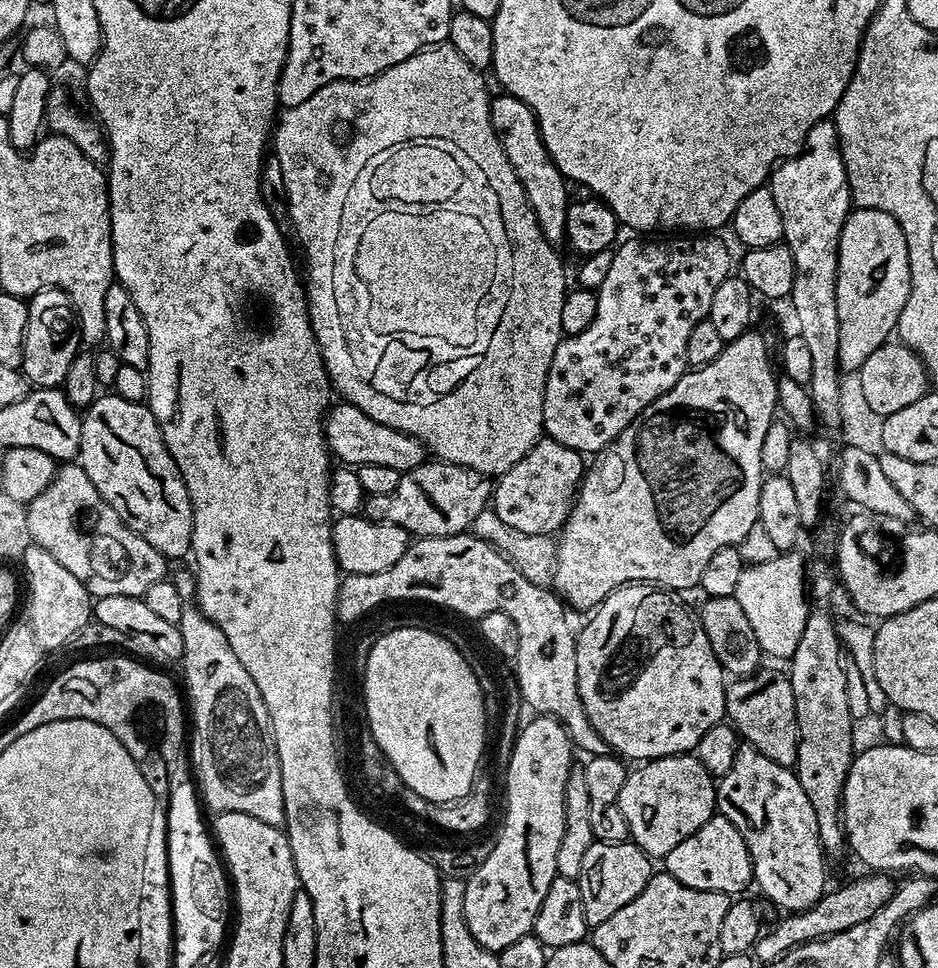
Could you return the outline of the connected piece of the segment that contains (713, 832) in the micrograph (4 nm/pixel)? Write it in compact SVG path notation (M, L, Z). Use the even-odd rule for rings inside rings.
M719 814L712 816L706 826L694 830L686 842L678 842L670 854L663 856L662 868L678 878L682 886L690 886L694 890L740 894L747 884L753 883L752 859L746 842L734 825Z

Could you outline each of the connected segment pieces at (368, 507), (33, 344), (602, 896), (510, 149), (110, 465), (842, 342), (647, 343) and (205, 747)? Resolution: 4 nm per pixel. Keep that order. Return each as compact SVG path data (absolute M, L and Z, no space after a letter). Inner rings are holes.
M433 459L403 473L398 486L394 486L390 494L367 497L362 512L370 520L402 526L402 530L416 538L456 536L468 532L478 514L485 511L492 489L491 481L480 472Z
M44 288L28 300L28 321L26 322L26 338L24 339L24 363L22 371L29 385L37 388L60 388L66 378L66 370L70 370L70 362L81 351L82 336L76 333L78 317L72 307L72 297L60 288Z
M593 842L582 858L578 877L582 890L582 910L586 910L588 925L595 926L606 922L606 918L611 918L617 910L622 910L626 902L634 902L634 898L642 894L646 882L654 875L652 864L653 861L637 844Z
M507 94L493 95L492 125L496 137L506 150L506 158L510 158L510 166L514 166L514 174L518 174L518 182L522 182L522 190L526 190L526 198L532 207L534 218L538 218L538 226L542 230L544 239L556 246L565 239L564 227L566 214L570 203L568 196L569 181L565 180L558 166L550 158L544 145L544 135L540 132L540 122L530 110L516 96Z
M115 394L104 395L97 395L80 421L80 467L86 470L90 482L94 482L102 498L119 514L127 528L146 538L146 542L150 542L150 546L154 546L154 550L161 552L165 558L187 557L192 547L192 499L170 450L164 445L154 414L147 403L130 402Z
M853 207L842 226L838 246L838 278L836 279L836 301L838 302L838 358L845 373L859 373L860 368L883 344L889 343L896 331L906 298L910 298L910 254L906 234L893 216L882 210Z
M680 234L677 236L680 236L677 240L632 238L636 240L628 240L624 245L621 243L615 249L610 270L607 271L606 278L603 279L600 288L596 292L598 314L594 314L594 322L590 322L590 326L586 326L586 330L582 330L582 334L564 336L558 350L554 350L554 358L550 362L550 370L546 378L546 390L544 391L544 432L549 436L553 436L558 442L562 442L562 446L570 446L574 451L581 454L589 454L588 452L599 454L603 452L613 440L620 437L622 430L626 430L626 426L630 426L635 422L657 398L662 394L666 394L675 386L678 378L682 378L684 373L689 371L686 342L690 342L690 330L694 330L694 326L698 326L698 322L708 318L710 302L718 291L718 286L722 286L722 282L733 271L734 260L732 264L732 256L728 253L727 246L716 237L719 235Z
M198 610L184 611L178 627L184 647L182 665L184 664L184 684L188 687L186 704L190 709L190 763L203 803L207 807L209 804L216 814L250 814L250 818L258 818L258 822L280 828L284 824L282 770L278 762L272 723L254 678L250 678L246 666L242 666L238 654L234 654L226 634L222 634L219 626L211 624Z

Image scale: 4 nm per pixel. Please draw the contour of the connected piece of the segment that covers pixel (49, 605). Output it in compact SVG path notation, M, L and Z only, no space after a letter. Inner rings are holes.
M35 542L26 550L22 565L30 594L26 618L37 644L44 652L69 645L84 624L92 620L94 604L91 593L78 578L74 578L74 574L70 574L70 570L66 570L66 566L62 566L62 562L58 562L58 558L54 558L54 554L39 548Z

